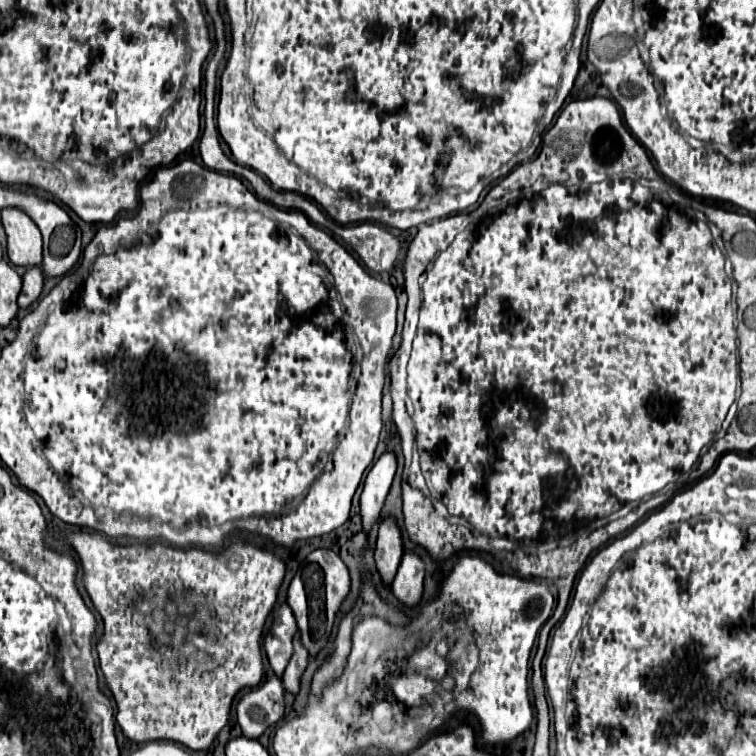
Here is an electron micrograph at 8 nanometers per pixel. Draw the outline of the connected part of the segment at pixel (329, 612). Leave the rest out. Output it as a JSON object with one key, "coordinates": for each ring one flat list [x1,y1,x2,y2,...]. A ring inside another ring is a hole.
{"coordinates":[[318,548,314,552,310,552,306,556,302,568,298,570,294,582,290,582,286,602,294,610,298,628,302,632,302,644,308,648,310,656,324,650,326,640,334,626,334,616,336,616,342,600,346,598,348,590,350,590,348,568,344,566,344,562,340,560,340,556,336,552,326,550,326,548]]}

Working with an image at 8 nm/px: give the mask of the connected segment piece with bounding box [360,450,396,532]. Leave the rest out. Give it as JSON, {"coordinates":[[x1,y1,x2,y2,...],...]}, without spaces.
{"coordinates":[[386,450,366,476,364,492,362,492,362,498,360,498,362,524,364,524,366,532,372,528,372,524,380,516,380,510,382,510,384,498,390,490,394,472,396,472,396,454,392,450]]}

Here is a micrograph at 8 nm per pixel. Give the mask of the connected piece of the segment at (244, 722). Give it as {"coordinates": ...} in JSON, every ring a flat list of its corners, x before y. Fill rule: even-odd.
{"coordinates":[[266,678,260,686,242,694,236,704,236,718,244,736,258,738,268,726,284,716,284,688,280,678]]}

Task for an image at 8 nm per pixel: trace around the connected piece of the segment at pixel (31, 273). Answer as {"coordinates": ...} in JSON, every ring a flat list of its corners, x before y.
{"coordinates":[[32,266,26,270,26,274,22,276,22,292,18,296,18,306,20,308,28,308,42,292,42,284,44,284,44,276,42,270,38,266]]}

